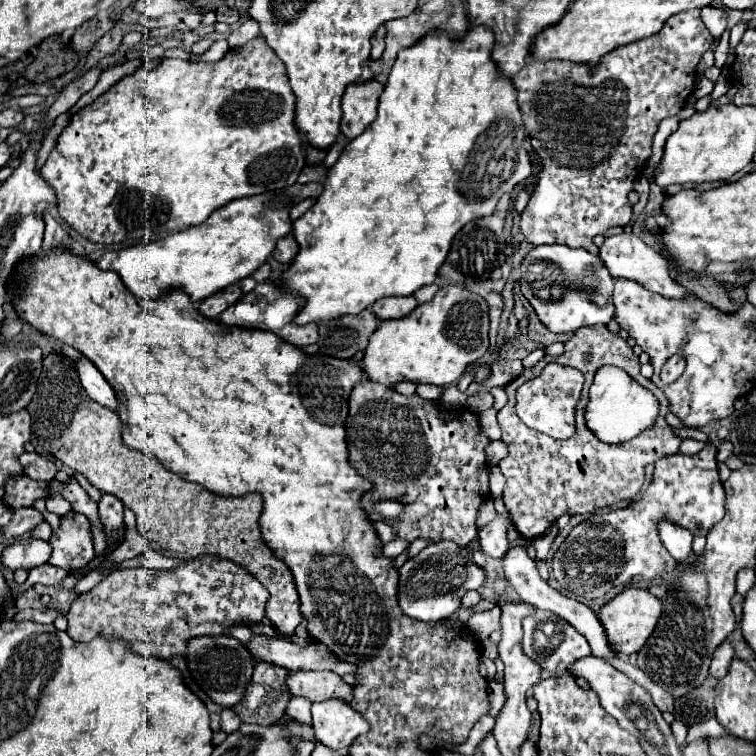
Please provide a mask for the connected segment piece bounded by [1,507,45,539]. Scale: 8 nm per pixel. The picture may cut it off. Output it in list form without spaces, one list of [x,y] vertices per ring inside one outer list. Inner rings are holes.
[[[25,507],[19,511],[13,511],[13,521],[1,529],[1,537],[3,539],[11,539],[11,537],[21,537],[31,533],[41,521],[45,521],[45,513],[37,511],[35,507]]]

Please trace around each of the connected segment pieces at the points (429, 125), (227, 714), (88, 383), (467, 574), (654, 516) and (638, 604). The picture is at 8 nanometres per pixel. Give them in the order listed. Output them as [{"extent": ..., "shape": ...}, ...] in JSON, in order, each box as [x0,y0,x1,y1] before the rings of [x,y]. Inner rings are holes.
[{"extent":[283,25,533,325],"shape":[[[479,25],[469,29],[463,37],[459,39],[451,39],[443,29],[433,29],[429,31],[425,37],[421,37],[415,45],[405,47],[399,51],[395,65],[389,73],[385,91],[381,95],[379,101],[379,109],[377,109],[377,119],[359,135],[355,137],[341,153],[339,161],[329,169],[329,177],[325,181],[325,189],[319,195],[317,203],[297,221],[293,221],[293,235],[299,241],[299,253],[297,257],[291,261],[289,271],[285,271],[283,279],[285,279],[285,289],[287,291],[297,291],[299,295],[303,295],[307,299],[305,307],[299,311],[295,323],[305,325],[311,321],[325,321],[325,319],[333,319],[333,317],[341,317],[341,315],[357,315],[363,309],[371,307],[377,299],[381,297],[389,297],[389,295],[413,295],[419,287],[429,285],[435,281],[437,269],[441,267],[441,263],[447,257],[447,251],[451,247],[453,237],[457,235],[457,231],[461,231],[469,221],[491,215],[497,207],[497,201],[501,199],[503,193],[509,193],[515,189],[515,185],[523,183],[527,177],[531,177],[533,173],[533,163],[529,159],[529,153],[523,147],[525,141],[525,127],[523,127],[523,115],[519,111],[517,105],[517,91],[515,85],[511,83],[511,79],[501,77],[497,63],[493,61],[491,53],[493,53],[493,31]]]},{"extent":[221,707,241,733],"shape":[[[231,707],[223,709],[223,713],[221,713],[221,729],[225,733],[233,733],[233,731],[239,729],[239,725],[241,725],[241,719],[235,715],[235,711]]]},{"extent":[77,359,119,411],"shape":[[[89,359],[77,361],[77,371],[81,377],[81,385],[87,389],[91,399],[95,399],[97,403],[101,403],[113,411],[119,407],[119,399],[117,399],[113,387],[107,383],[107,379],[101,375],[101,371],[97,371],[97,367]]]},{"extent":[399,541,485,623],"shape":[[[451,541],[431,543],[419,555],[407,559],[407,563],[399,569],[399,607],[413,619],[437,623],[461,607],[461,599],[469,589],[481,587],[483,583],[485,571],[473,563],[471,553],[465,547]]]},{"extent":[553,443,725,599],"shape":[[[707,443],[699,453],[665,455],[655,463],[649,489],[639,501],[625,509],[597,513],[573,527],[553,557],[553,575],[573,595],[599,599],[613,587],[651,581],[677,569],[677,561],[667,555],[659,539],[659,523],[667,519],[689,529],[693,535],[707,535],[725,515],[725,491],[717,471],[717,449]]]},{"extent":[597,587,663,655],"shape":[[[631,587],[621,591],[607,605],[603,605],[597,615],[607,631],[611,647],[617,653],[629,655],[629,653],[637,653],[643,647],[643,643],[651,637],[651,631],[655,631],[655,623],[659,623],[659,615],[663,615],[663,603],[655,595],[651,595],[647,589]]]}]

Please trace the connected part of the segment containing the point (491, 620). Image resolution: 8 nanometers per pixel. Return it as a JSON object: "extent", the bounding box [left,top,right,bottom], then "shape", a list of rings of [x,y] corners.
{"extent":[469,605,501,643],"shape":[[[495,605],[493,609],[489,611],[483,611],[483,613],[475,613],[471,619],[469,619],[469,631],[471,635],[481,643],[483,639],[487,639],[493,631],[501,629],[501,623],[499,623],[499,617],[501,617],[501,607]]]}

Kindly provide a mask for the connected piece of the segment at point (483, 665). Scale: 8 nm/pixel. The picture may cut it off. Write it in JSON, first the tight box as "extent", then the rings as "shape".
{"extent":[479,657,496,682],"shape":[[[481,657],[479,672],[485,678],[485,680],[488,682],[491,681],[496,674],[495,663],[486,657]]]}

